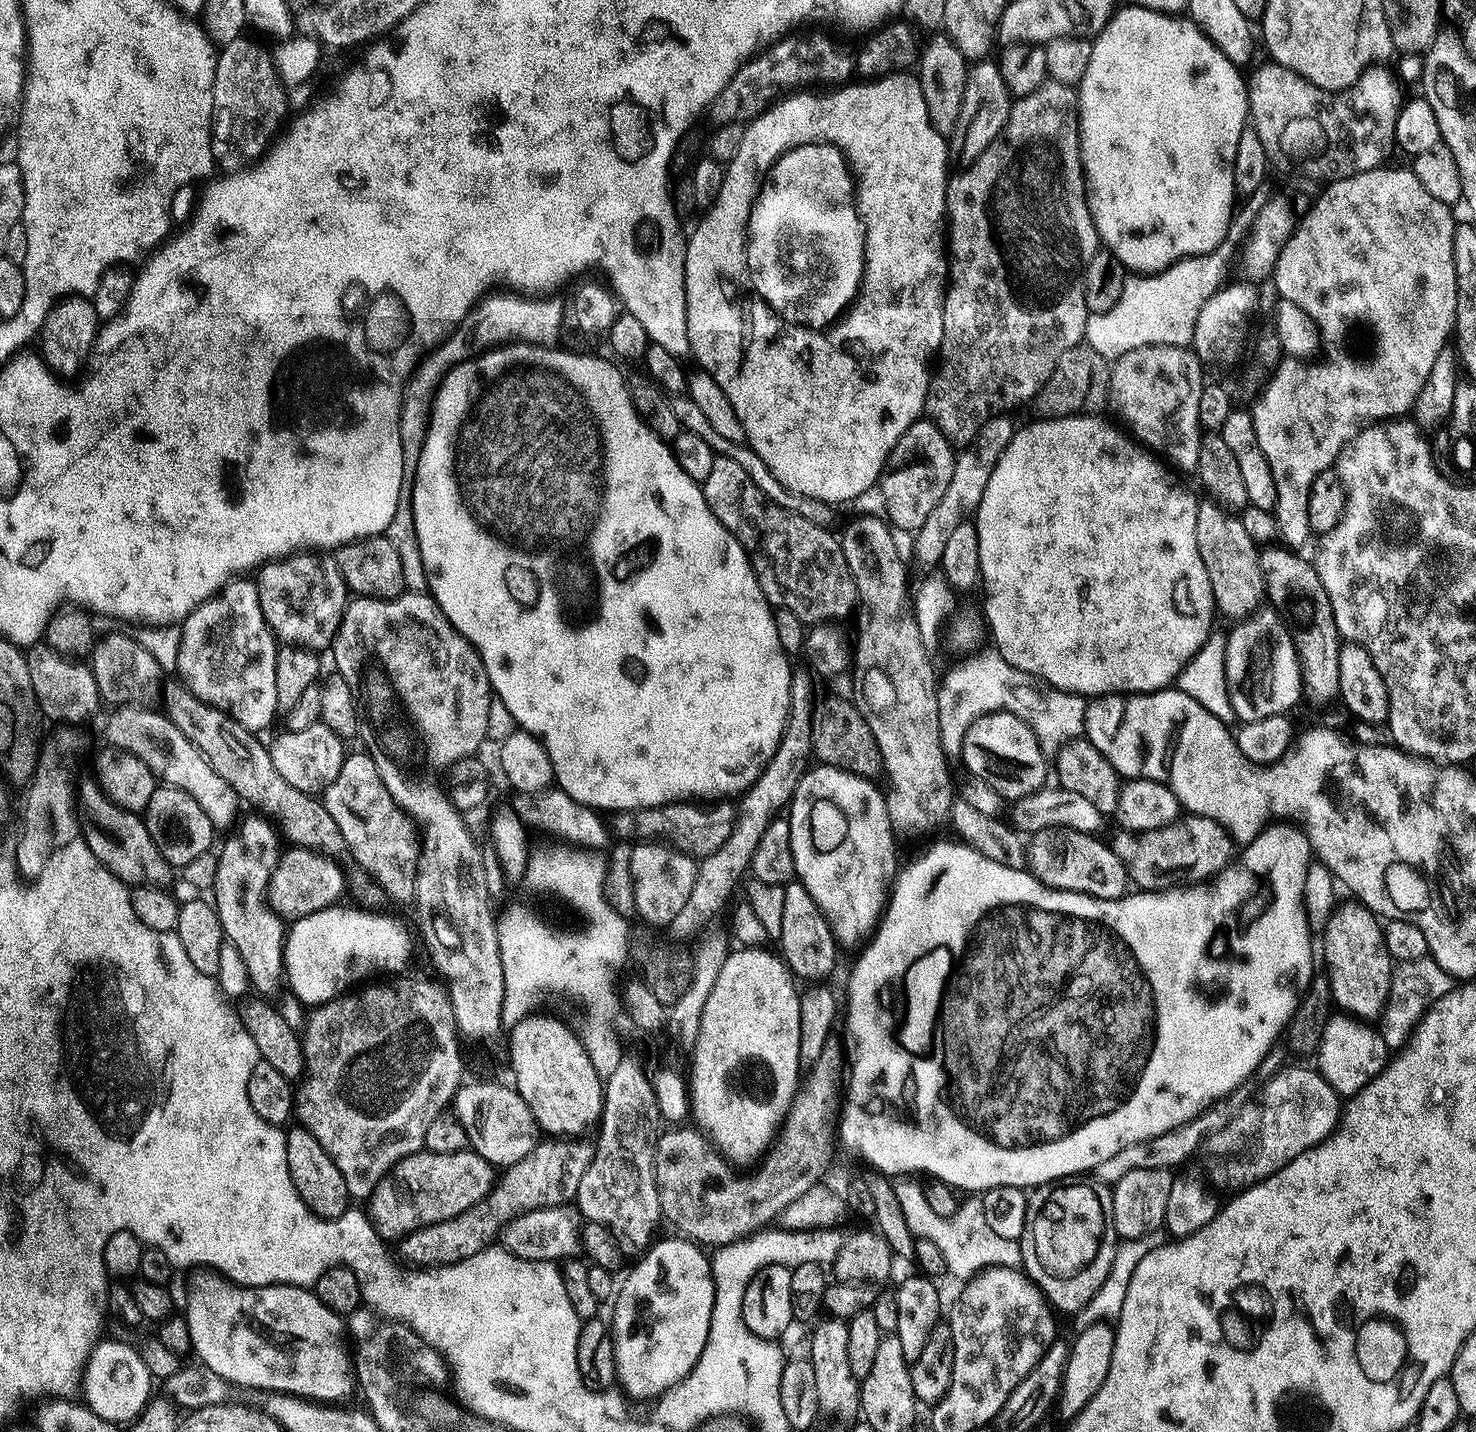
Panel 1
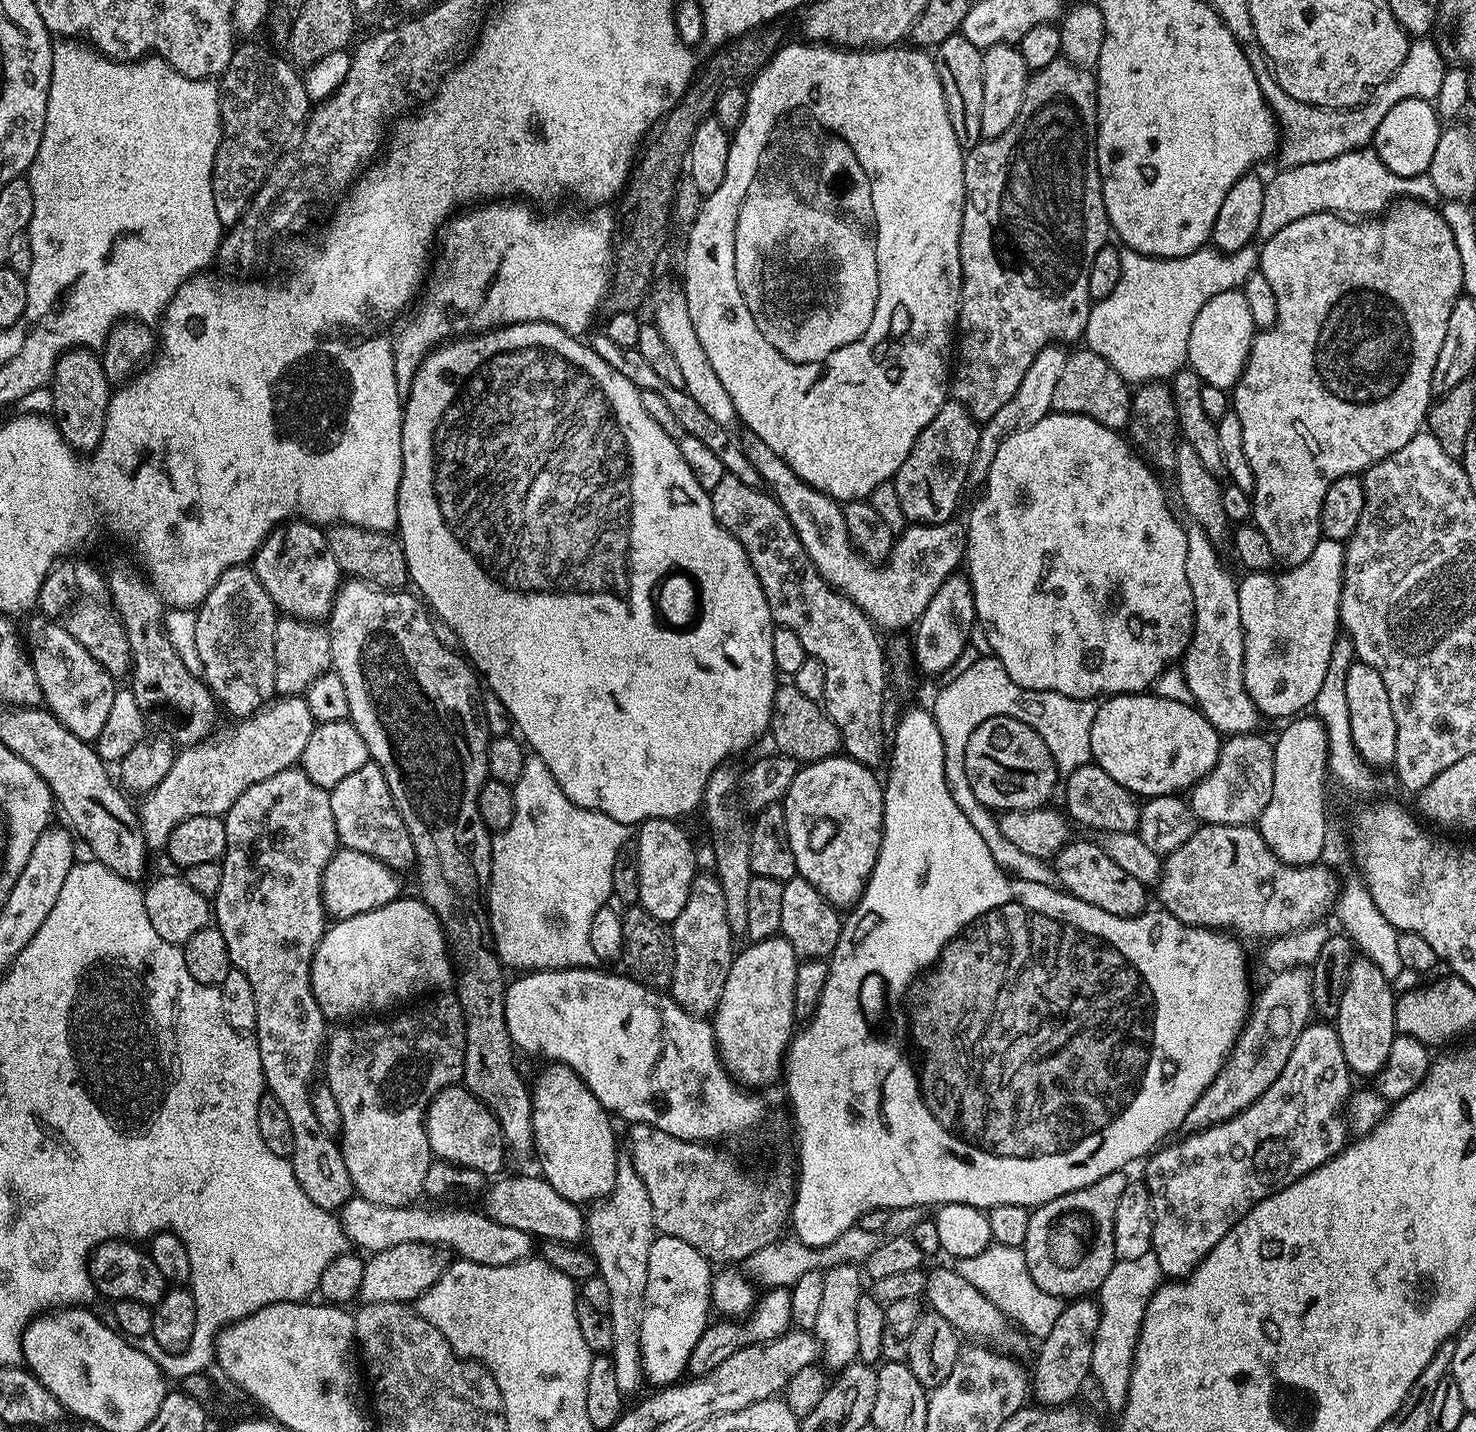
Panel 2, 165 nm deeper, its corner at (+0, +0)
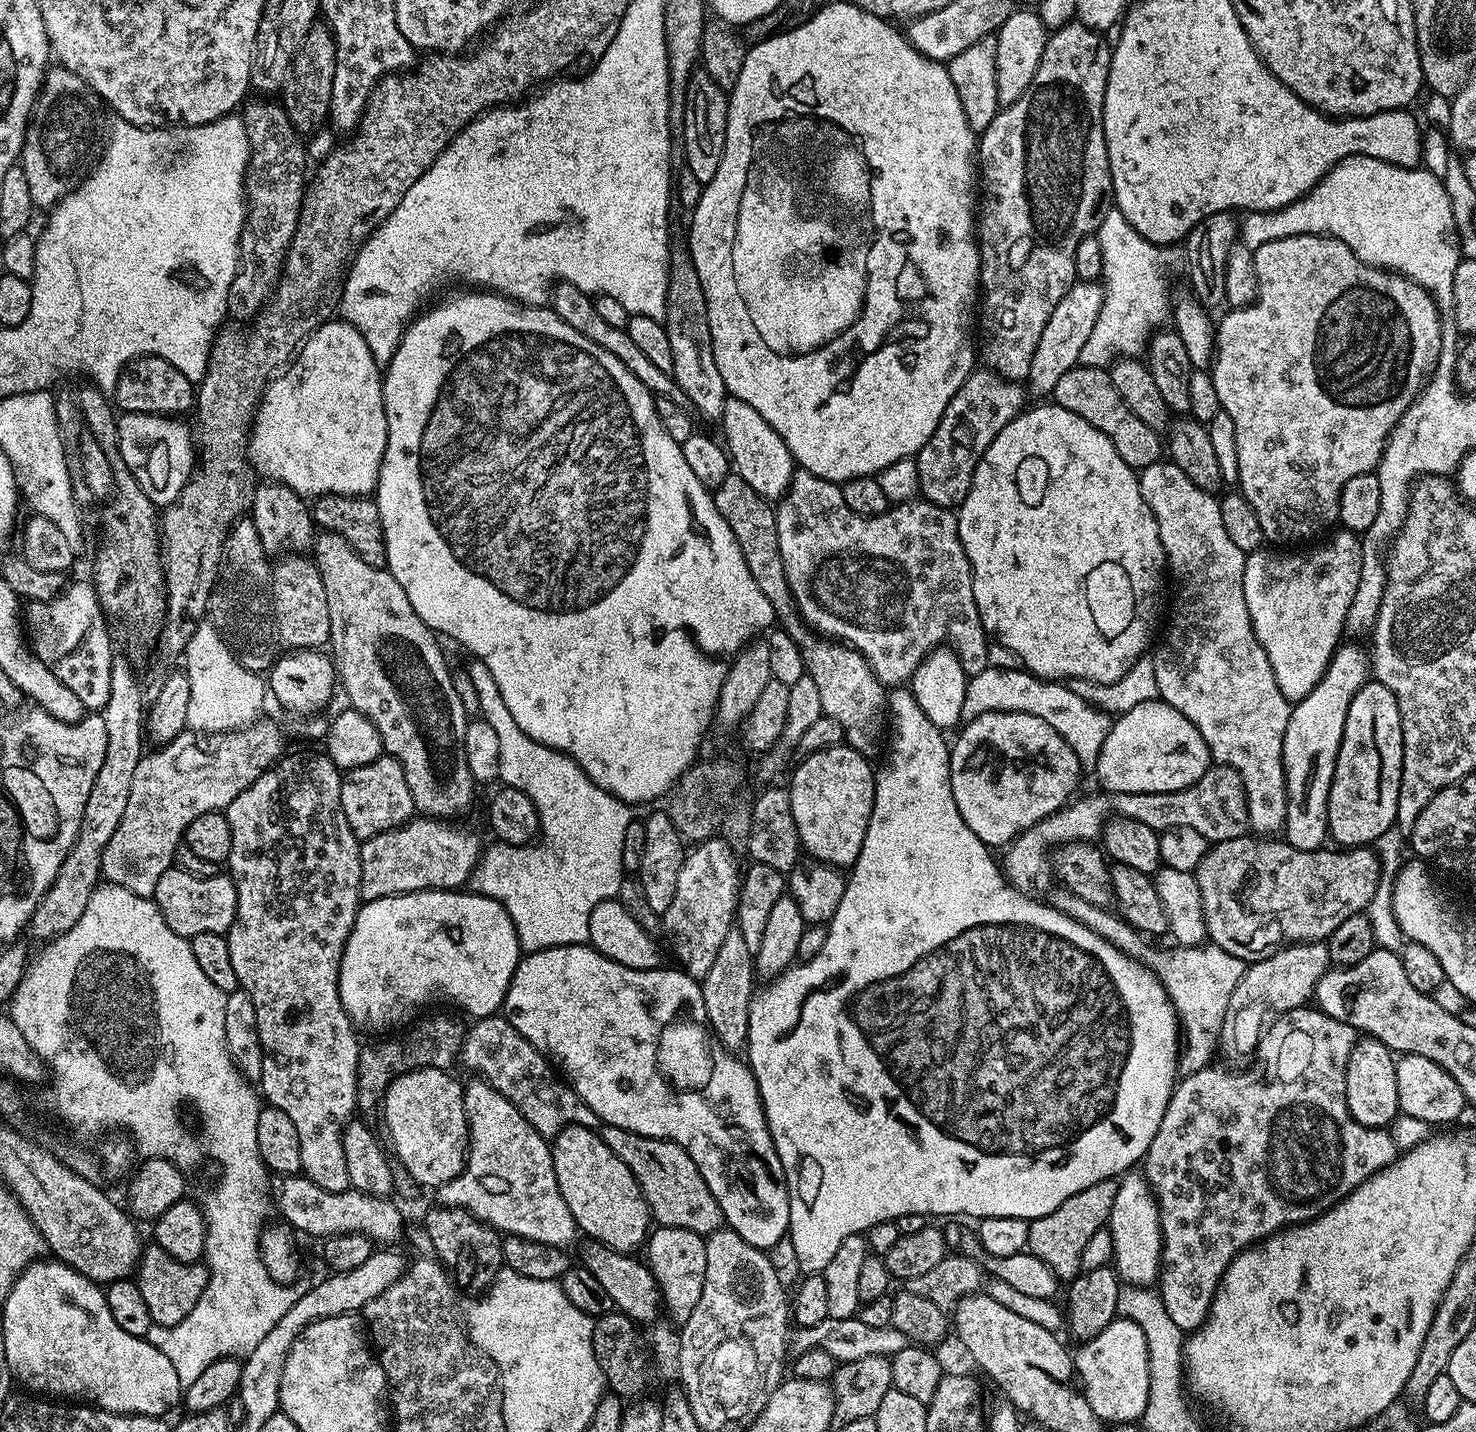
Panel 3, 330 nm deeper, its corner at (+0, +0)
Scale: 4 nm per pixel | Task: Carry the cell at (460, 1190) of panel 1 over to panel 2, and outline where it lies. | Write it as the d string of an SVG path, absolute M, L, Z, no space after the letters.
M543 1175L536 1176L504 1176L487 1185L482 1201L486 1207L486 1215L490 1219L502 1223L503 1226L529 1232L541 1241L560 1241L566 1245L579 1245L586 1236L586 1216L581 1205L570 1202L550 1186Z

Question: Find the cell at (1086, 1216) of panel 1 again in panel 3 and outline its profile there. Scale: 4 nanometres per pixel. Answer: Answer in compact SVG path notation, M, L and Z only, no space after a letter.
M1110 1179L1094 1182L1094 1186L1086 1186L1086 1190L1066 1198L1058 1210L1029 1223L1027 1251L1046 1262L1046 1266L1050 1266L1050 1270L1061 1281L1075 1280L1082 1271L1080 1263L1086 1242L1090 1242L1090 1237L1107 1225L1114 1206L1114 1194L1118 1194L1118 1183L1115 1179Z

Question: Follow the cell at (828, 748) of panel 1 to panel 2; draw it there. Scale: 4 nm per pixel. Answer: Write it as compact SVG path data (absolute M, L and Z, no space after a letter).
M784 683L777 687L772 707L770 737L776 743L775 751L782 756L793 756L797 762L819 762L827 756L837 755L842 748L840 731L824 711L821 701L806 698L795 683Z

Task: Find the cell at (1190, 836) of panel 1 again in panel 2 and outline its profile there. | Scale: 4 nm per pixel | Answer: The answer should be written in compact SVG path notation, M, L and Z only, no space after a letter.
M1205 824L1178 850L1163 857L1160 879L1154 891L1160 899L1159 907L1192 928L1210 928L1229 933L1237 938L1269 942L1276 937L1290 935L1333 911L1341 890L1337 869L1315 864L1287 864L1272 853L1262 838L1259 827L1247 824Z

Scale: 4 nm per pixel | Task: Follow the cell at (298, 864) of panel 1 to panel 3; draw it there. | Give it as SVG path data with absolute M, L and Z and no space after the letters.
M417 815L408 823L386 830L374 838L363 841L360 845L361 901L377 900L387 896L404 897L408 892L427 892L429 888L460 890L472 876L476 863L480 860L480 836L474 829L464 829L460 822L449 822L444 818Z

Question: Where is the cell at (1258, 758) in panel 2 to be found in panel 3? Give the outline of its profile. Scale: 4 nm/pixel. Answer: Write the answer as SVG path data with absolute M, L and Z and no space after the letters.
M1212 766L1206 774L1202 774L1202 778L1198 778L1198 782L1177 792L1114 792L1105 797L1084 796L1081 800L1073 799L1045 820L1039 820L1032 828L1021 832L1007 845L1005 852L1008 853L1004 860L1002 856L1002 871L1013 888L1031 889L1035 880L1042 879L1047 872L1049 874L1050 853L1054 846L1074 840L1096 842L1101 839L1104 825L1110 819L1108 808L1113 808L1113 813L1134 818L1157 830L1190 826L1210 842L1238 838L1250 828L1244 782L1235 767Z

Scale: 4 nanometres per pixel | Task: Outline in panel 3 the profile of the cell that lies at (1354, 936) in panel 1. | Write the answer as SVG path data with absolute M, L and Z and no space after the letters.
M1365 1035L1357 1039L1350 1052L1350 1062L1346 1066L1346 1102L1350 1114L1370 1128L1387 1129L1401 1114L1398 1102L1398 1078L1396 1077L1397 1057L1381 1040Z

